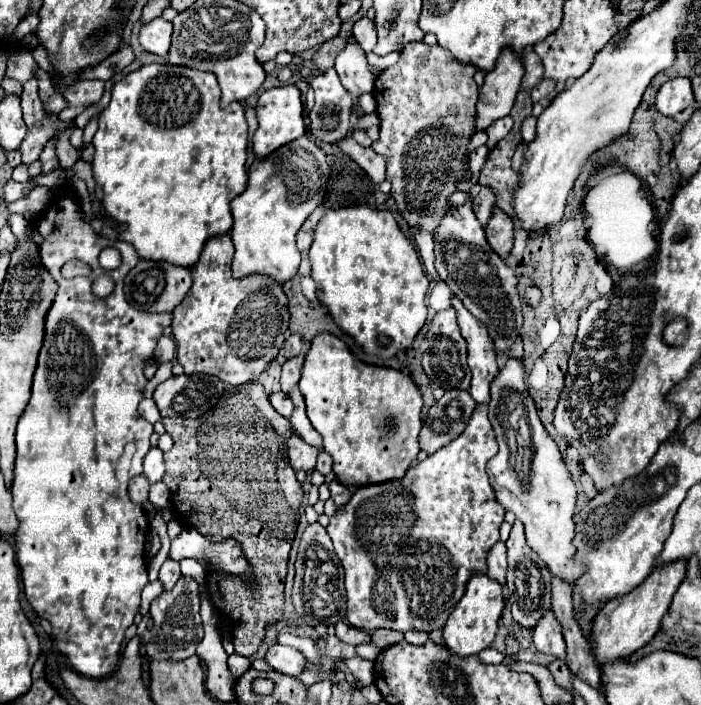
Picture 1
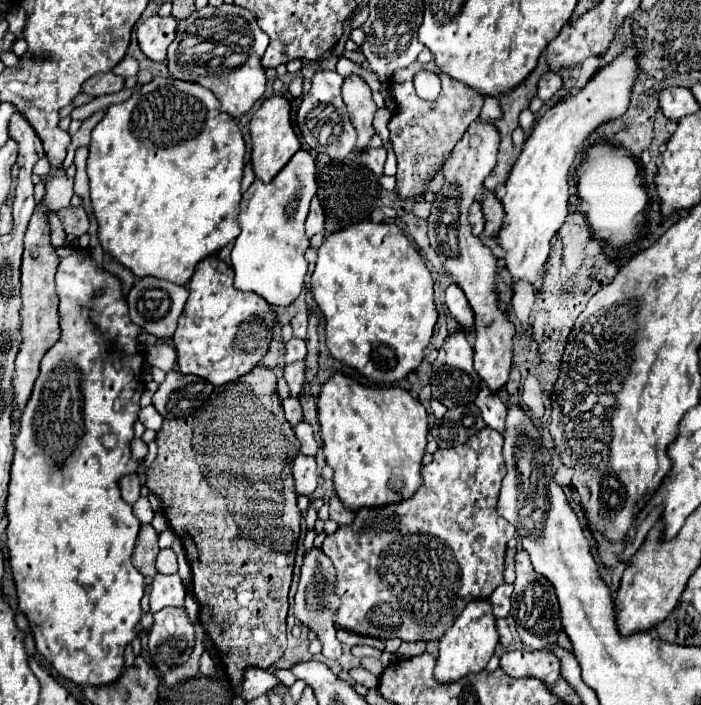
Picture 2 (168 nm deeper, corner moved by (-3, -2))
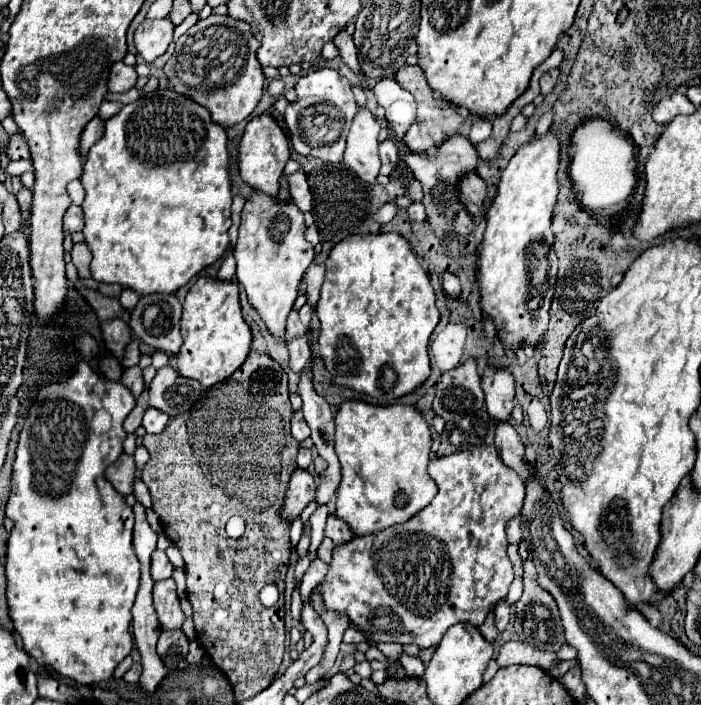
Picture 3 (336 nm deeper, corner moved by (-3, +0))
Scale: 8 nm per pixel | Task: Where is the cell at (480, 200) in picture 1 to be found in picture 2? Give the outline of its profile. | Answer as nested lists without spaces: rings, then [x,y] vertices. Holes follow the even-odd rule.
[[[478,199],[470,207],[470,223],[472,223],[474,235],[480,235],[484,231],[484,215],[482,215],[482,205]]]

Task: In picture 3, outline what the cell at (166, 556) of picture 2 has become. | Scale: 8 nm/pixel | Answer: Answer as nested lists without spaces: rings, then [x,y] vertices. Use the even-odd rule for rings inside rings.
[[[154,551],[152,553],[152,579],[154,581],[162,581],[162,579],[168,579],[172,575],[174,567],[172,563],[168,561],[166,553],[164,551]]]

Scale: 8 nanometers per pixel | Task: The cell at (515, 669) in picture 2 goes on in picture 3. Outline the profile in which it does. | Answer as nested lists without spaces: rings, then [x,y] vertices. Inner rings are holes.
[[[508,641],[502,645],[496,663],[500,667],[508,667],[508,665],[536,665],[542,667],[546,673],[550,673],[550,667],[556,663],[556,653],[548,653],[548,651],[540,651],[534,649],[530,645],[524,645],[520,641]]]

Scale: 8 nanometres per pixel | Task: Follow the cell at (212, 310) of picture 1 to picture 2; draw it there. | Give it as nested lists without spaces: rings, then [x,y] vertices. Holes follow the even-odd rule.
[[[216,255],[198,263],[190,279],[190,297],[178,319],[174,347],[178,353],[178,371],[194,373],[214,385],[226,385],[260,365],[270,349],[272,331],[278,313],[256,293],[244,293],[234,287],[234,271]]]

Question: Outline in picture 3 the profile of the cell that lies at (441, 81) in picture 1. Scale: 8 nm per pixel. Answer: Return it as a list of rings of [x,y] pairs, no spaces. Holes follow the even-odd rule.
[[[406,65],[402,67],[398,73],[396,73],[396,81],[408,89],[416,103],[418,103],[418,115],[416,115],[416,121],[412,123],[412,127],[408,129],[406,133],[406,143],[410,149],[418,151],[418,153],[424,153],[426,149],[438,145],[442,139],[446,139],[448,135],[454,135],[460,127],[460,123],[464,123],[464,119],[468,117],[466,109],[454,109],[452,105],[446,105],[444,101],[438,101],[434,99],[434,95],[430,93],[430,85],[426,85],[426,79],[422,77],[422,71],[416,67],[416,65]]]

